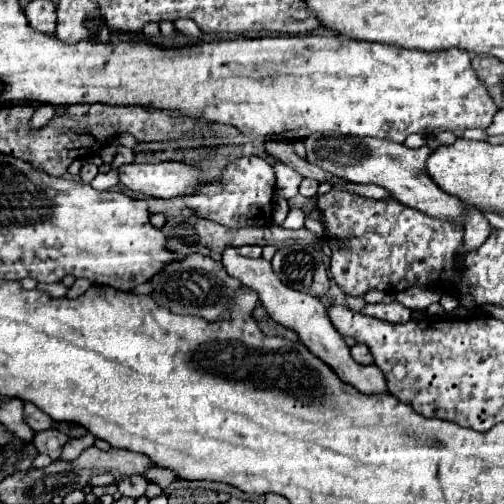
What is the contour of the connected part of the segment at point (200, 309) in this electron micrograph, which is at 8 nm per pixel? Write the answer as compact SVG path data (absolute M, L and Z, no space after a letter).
M190 254L182 262L168 264L160 274L150 280L150 284L156 288L152 296L158 304L168 306L176 314L190 314L206 320L218 320L220 314L230 306L234 292L242 286L238 280L228 276L220 262L202 254Z

